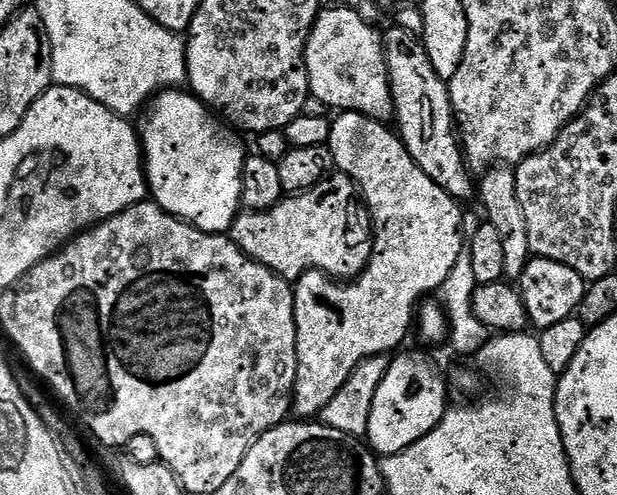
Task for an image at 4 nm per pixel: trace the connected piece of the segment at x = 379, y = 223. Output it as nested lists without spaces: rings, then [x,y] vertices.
[[[347,111],[339,114],[340,118],[332,121],[332,130],[330,131],[330,139],[328,145],[332,150],[332,160],[338,163],[339,168],[347,175],[355,180],[356,188],[362,194],[362,200],[368,206],[369,213],[372,214],[372,224],[374,226],[374,240],[372,243],[372,258],[364,272],[356,278],[355,281],[341,283],[331,277],[327,277],[324,273],[303,273],[297,281],[294,282],[294,319],[296,320],[296,382],[294,383],[294,391],[292,392],[292,409],[295,416],[300,419],[316,419],[319,418],[321,411],[326,407],[326,403],[330,403],[330,399],[334,399],[334,395],[338,395],[338,391],[342,389],[342,383],[346,383],[346,379],[350,379],[350,375],[367,357],[382,357],[391,354],[393,351],[399,350],[404,344],[403,341],[408,337],[408,329],[413,328],[416,310],[421,304],[425,295],[432,295],[439,290],[443,281],[450,275],[450,271],[454,268],[454,263],[458,261],[461,252],[466,249],[466,240],[461,229],[462,209],[455,197],[451,197],[446,191],[442,191],[442,187],[438,187],[438,183],[434,183],[434,179],[430,179],[430,175],[426,175],[426,171],[422,171],[418,167],[418,163],[414,163],[414,159],[408,157],[408,152],[403,143],[400,142],[399,136],[385,122],[375,121],[373,117],[368,117],[364,113],[350,113]]]

